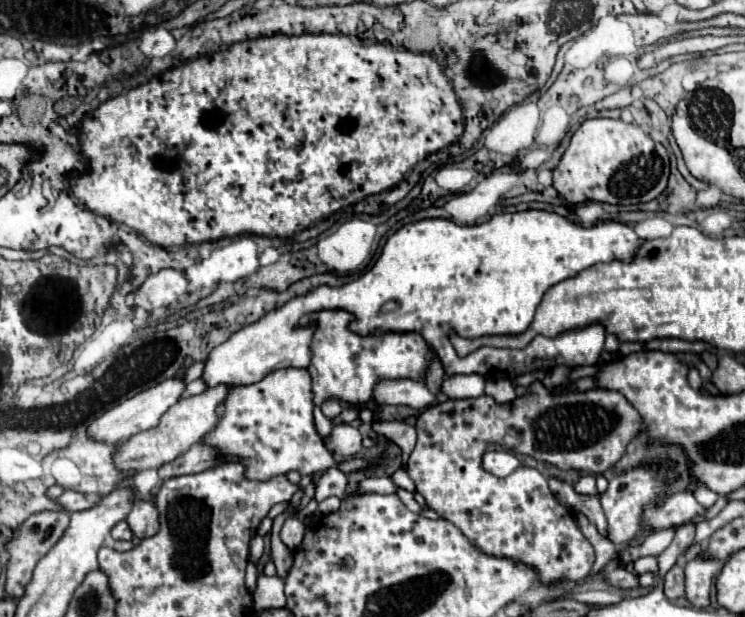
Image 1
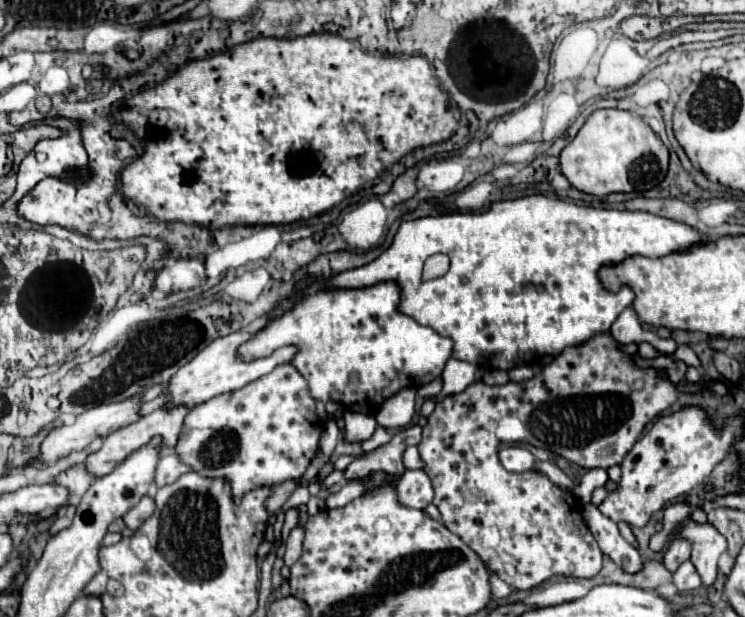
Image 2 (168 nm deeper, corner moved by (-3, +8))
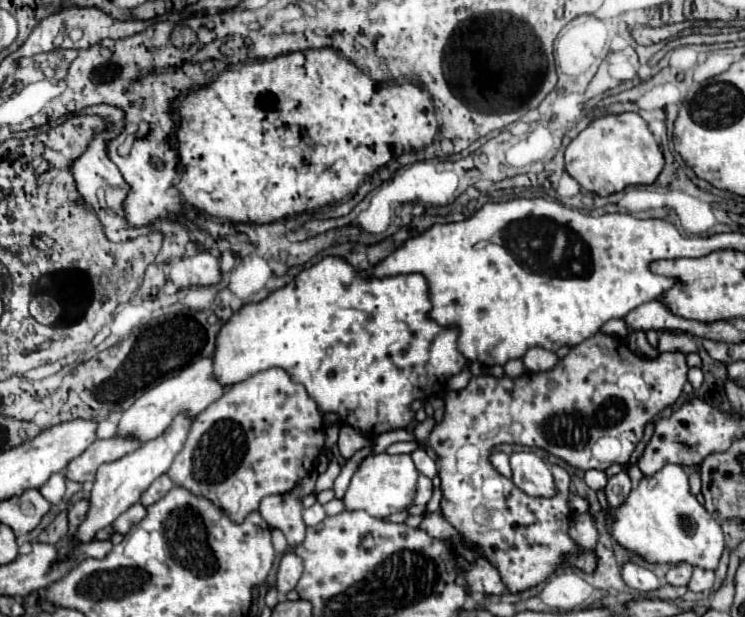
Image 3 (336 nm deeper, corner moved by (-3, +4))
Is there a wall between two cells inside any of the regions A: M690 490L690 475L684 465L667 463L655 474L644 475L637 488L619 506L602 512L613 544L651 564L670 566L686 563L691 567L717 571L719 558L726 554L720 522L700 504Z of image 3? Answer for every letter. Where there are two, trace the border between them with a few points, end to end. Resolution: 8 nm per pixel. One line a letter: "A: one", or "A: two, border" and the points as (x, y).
A: one

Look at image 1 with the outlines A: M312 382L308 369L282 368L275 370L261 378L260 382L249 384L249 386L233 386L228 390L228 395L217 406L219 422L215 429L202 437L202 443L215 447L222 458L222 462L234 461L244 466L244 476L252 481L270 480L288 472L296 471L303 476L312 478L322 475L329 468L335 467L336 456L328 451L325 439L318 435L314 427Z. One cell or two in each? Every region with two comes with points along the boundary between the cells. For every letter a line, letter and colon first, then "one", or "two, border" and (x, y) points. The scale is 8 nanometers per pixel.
A: one

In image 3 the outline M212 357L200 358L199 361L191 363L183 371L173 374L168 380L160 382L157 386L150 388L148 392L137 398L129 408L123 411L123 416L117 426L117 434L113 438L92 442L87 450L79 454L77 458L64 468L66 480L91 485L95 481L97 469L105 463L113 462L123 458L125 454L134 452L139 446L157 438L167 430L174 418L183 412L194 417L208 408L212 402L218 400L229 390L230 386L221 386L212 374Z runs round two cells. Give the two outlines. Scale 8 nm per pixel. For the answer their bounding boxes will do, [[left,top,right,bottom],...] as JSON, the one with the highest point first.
[[116,357,230,445],[64,438,142,485]]

